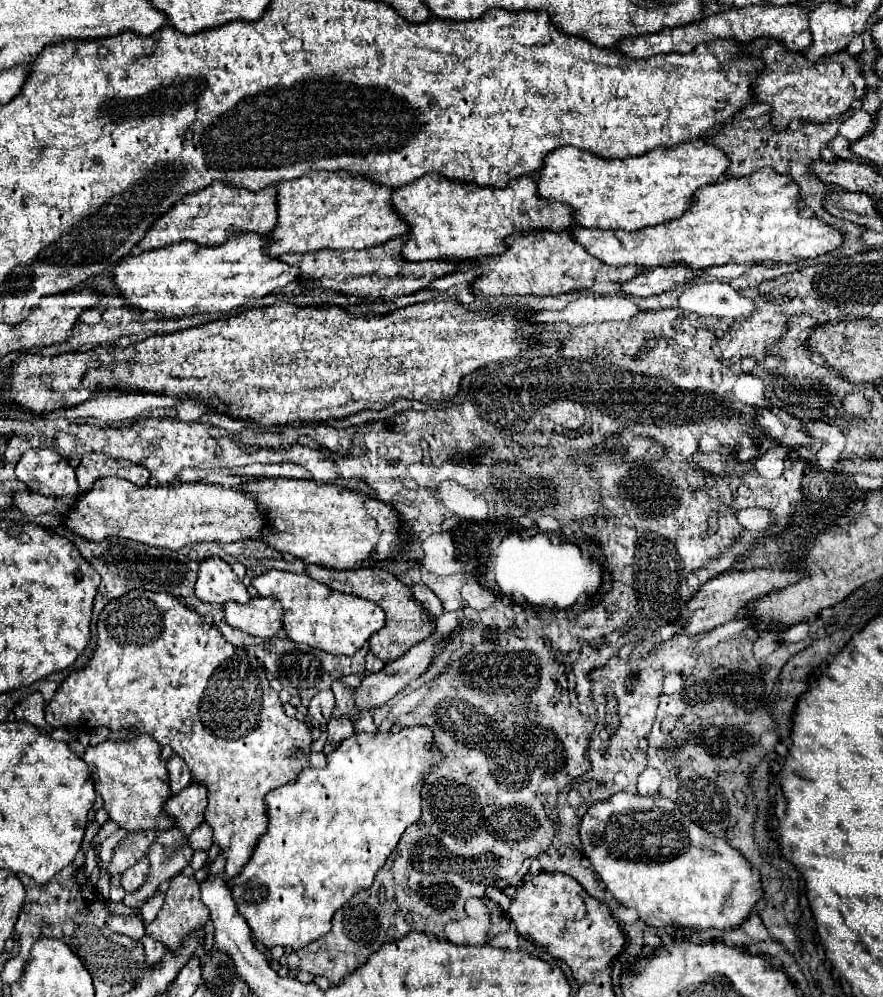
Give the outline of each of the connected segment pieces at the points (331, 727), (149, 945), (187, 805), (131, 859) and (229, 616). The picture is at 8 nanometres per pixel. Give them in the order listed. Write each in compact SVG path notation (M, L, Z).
M330 718L326 724L326 732L328 732L328 744L338 746L342 740L346 740L348 736L354 734L354 720L352 718Z
M144 936L142 944L144 944L144 964L146 964L146 968L150 968L152 964L156 964L164 956L166 948L150 936Z
M200 784L188 786L176 796L170 796L164 804L164 812L172 818L172 828L178 828L186 838L204 820L206 808L206 788Z
M144 830L144 832L130 832L126 838L122 838L118 842L118 846L114 846L112 850L112 860L106 866L106 872L110 876L114 874L122 874L126 868L130 868L134 862L138 862L146 850L150 848L150 844L154 842L156 834L154 830Z
M250 598L246 604L226 602L224 616L228 626L252 636L272 638L282 630L282 606L276 598Z

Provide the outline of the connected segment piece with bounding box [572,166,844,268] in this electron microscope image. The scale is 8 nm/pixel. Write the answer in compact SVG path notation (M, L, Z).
M758 170L756 174L748 174L744 178L728 178L716 184L704 186L696 190L696 204L692 204L680 220L662 222L658 226L648 226L642 230L626 232L626 230L596 230L572 224L572 234L576 242L580 242L594 258L610 264L610 266L624 266L624 264L640 264L646 268L654 266L668 266L674 262L688 264L690 268L710 268L722 266L728 262L756 262L762 264L766 260L776 262L796 262L804 258L816 258L826 252L836 250L844 242L844 232L836 230L834 226L826 224L818 216L804 218L800 216L800 188L792 178L784 178L784 174L776 174L774 170Z

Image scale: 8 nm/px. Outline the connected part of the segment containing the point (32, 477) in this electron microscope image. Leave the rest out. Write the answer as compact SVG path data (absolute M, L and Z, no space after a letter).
M28 450L16 464L16 476L32 492L54 498L78 496L74 466L54 450Z

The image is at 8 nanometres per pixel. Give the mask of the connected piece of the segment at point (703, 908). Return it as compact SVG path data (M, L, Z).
M620 792L612 794L612 798L606 798L604 802L592 804L580 822L580 842L594 872L614 898L622 906L634 908L640 920L648 926L686 926L694 930L736 928L748 918L752 906L762 898L758 870L754 874L752 866L736 848L688 820L680 812L678 804L664 796Z

